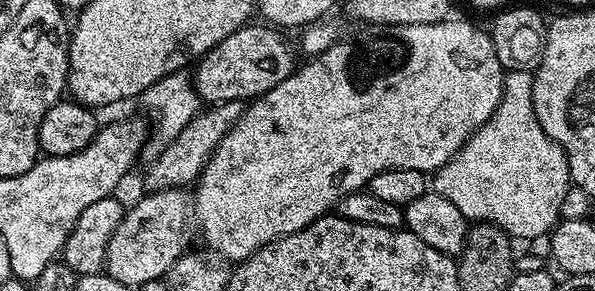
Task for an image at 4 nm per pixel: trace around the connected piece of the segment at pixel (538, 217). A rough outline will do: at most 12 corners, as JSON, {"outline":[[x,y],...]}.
{"outline":[[508,72],[494,114],[434,173],[470,222],[547,236],[573,187]]}

